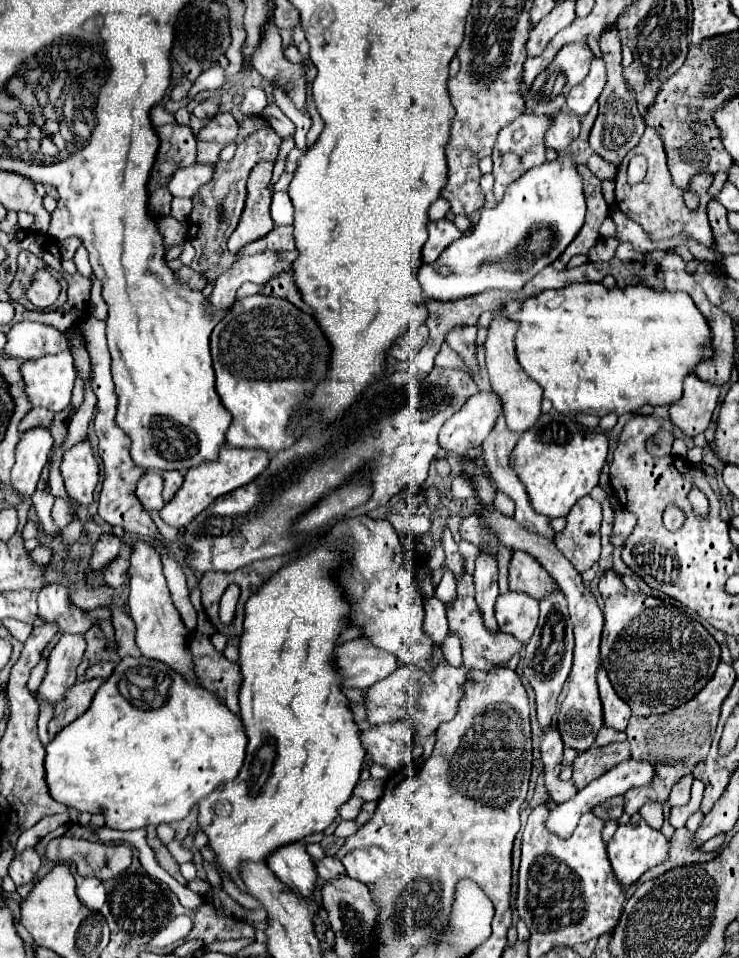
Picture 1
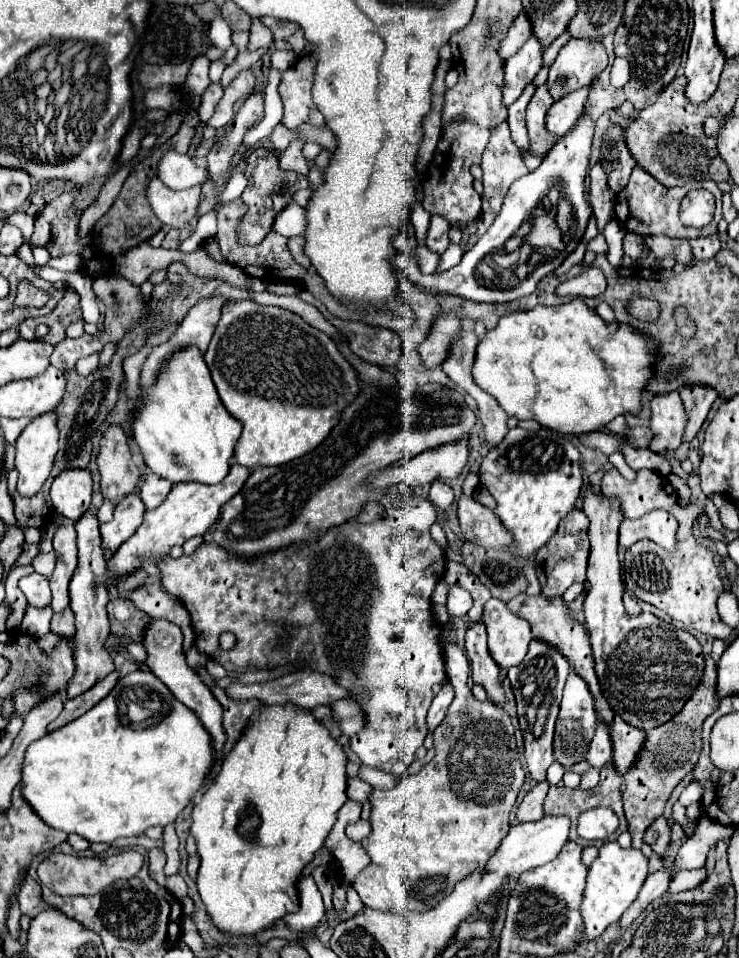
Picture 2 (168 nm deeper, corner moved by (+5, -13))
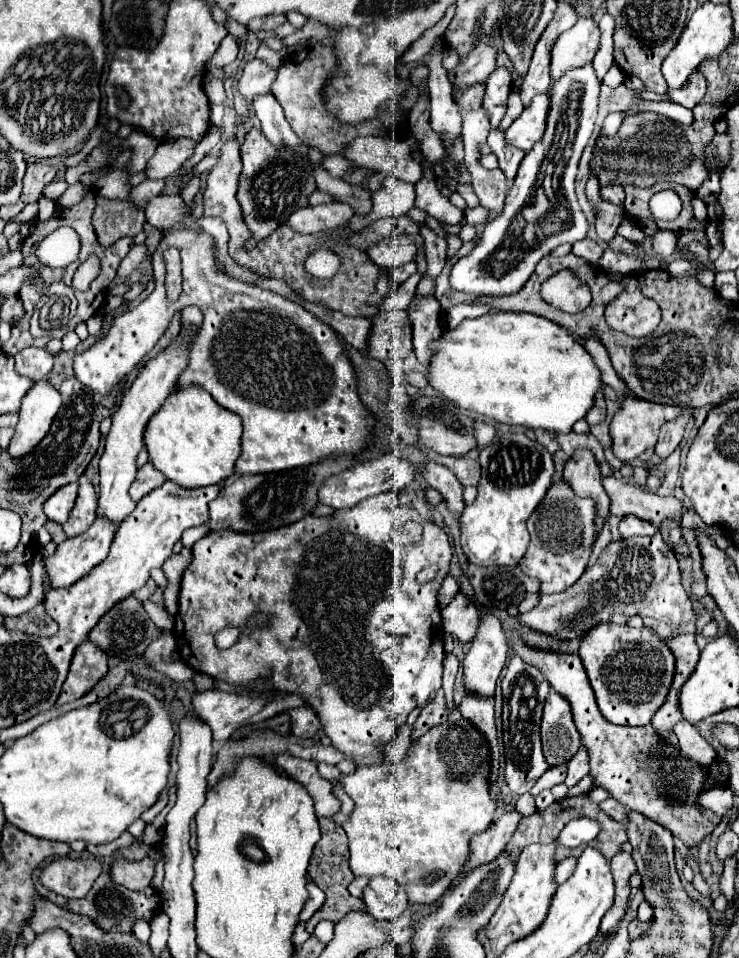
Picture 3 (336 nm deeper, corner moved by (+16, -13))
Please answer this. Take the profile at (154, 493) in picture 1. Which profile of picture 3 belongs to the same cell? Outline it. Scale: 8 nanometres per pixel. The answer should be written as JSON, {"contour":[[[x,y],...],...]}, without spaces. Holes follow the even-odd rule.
{"contour":[[[96,520],[84,534],[80,534],[76,538],[68,538],[62,544],[58,544],[56,552],[44,560],[46,568],[48,568],[50,588],[52,590],[68,588],[74,582],[78,582],[82,576],[86,576],[94,566],[98,566],[108,556],[108,548],[112,544],[114,532],[116,532],[116,528],[112,528],[112,524],[104,524],[104,520]]]}

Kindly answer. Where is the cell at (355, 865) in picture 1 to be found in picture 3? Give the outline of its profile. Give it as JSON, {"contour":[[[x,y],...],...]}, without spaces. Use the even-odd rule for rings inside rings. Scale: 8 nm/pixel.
{"contour":[[[376,876],[368,882],[362,896],[366,910],[376,920],[396,920],[408,906],[408,896],[394,880]]]}

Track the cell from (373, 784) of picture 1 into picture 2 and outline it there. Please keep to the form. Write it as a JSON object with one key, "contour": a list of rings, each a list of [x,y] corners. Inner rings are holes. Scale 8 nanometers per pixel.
{"contour":[[[349,778],[347,780],[349,782],[349,786],[347,786],[347,796],[351,798],[351,800],[355,800],[355,802],[369,802],[369,796],[371,796],[371,786],[367,784],[367,782],[363,782],[363,780],[359,780],[359,778]]]}

